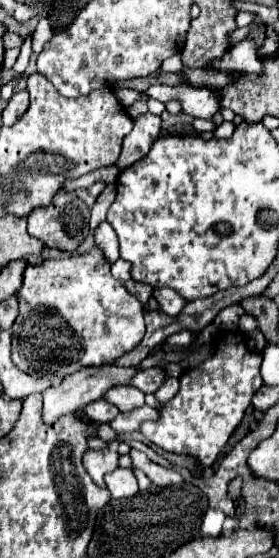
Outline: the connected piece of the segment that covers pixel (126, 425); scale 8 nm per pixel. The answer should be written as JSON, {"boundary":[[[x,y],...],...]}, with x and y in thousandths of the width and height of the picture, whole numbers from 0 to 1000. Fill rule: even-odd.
{"boundary":[[[516,726],[502,733],[459,737],[459,740],[423,740],[423,747],[394,762],[416,776],[480,776],[502,769],[502,758],[516,758],[530,751],[566,751],[566,737]]]}

